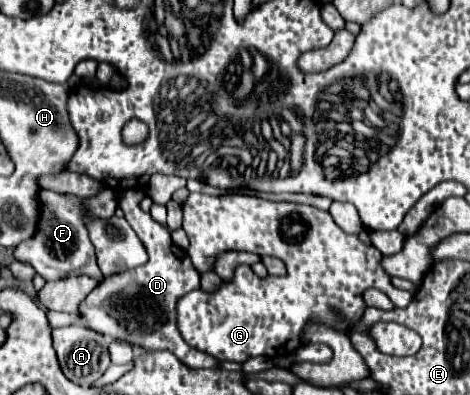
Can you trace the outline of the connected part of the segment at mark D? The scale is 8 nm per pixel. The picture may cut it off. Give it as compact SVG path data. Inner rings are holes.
M127 189L121 191L119 207L125 213L127 223L133 227L141 243L145 245L149 253L149 261L143 267L135 267L123 273L115 273L105 277L79 305L77 313L85 321L85 325L101 335L107 335L115 341L129 343L133 347L143 349L167 349L177 359L181 359L185 365L199 369L199 367L217 367L217 361L209 357L207 353L201 353L185 343L177 329L177 301L187 291L193 291L199 287L199 273L193 269L193 263L189 261L187 251L179 249L173 241L169 231L153 221L153 217L139 207L139 199L145 197L141 189ZM99 289L105 289L105 295L101 299Z

